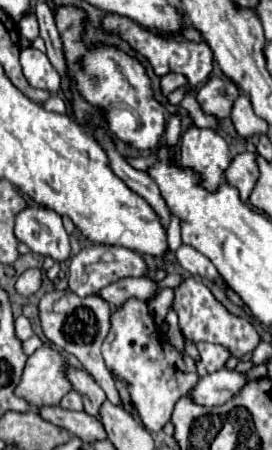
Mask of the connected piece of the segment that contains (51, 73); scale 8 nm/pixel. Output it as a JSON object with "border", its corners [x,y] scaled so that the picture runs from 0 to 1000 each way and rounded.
{"border":[[[125,104],[81,109],[74,144],[81,144],[88,171],[125,198],[162,198],[162,202],[184,202],[191,211],[221,202],[221,167],[206,153],[191,153],[176,127],[154,113]]]}

